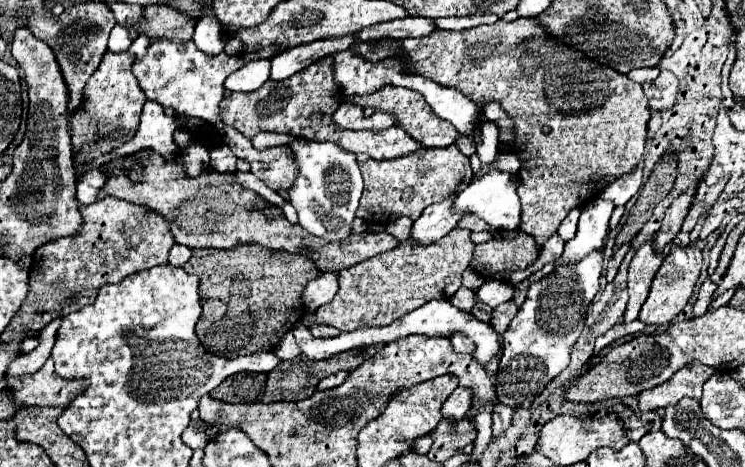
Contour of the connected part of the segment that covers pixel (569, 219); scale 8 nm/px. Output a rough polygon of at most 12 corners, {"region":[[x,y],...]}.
{"region":[[581,207],[563,219],[559,231],[563,239],[571,241],[577,233]]}

